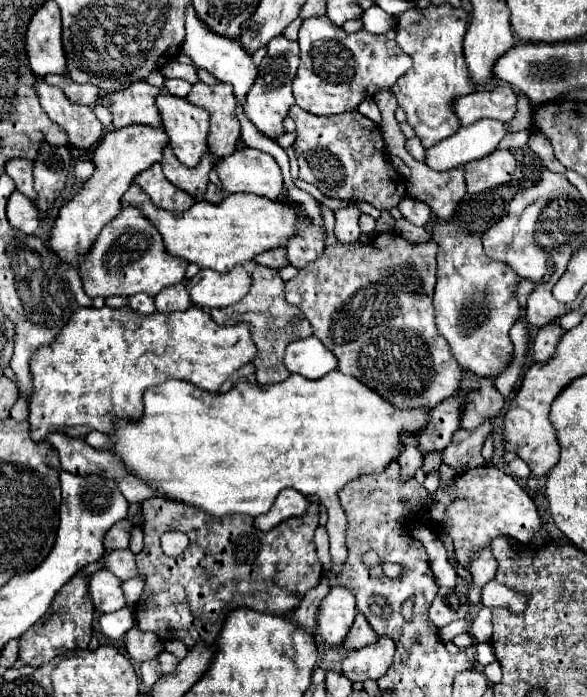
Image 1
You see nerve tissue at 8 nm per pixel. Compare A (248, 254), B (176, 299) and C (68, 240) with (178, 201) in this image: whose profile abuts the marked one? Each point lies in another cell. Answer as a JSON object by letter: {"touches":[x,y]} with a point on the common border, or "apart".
{"A":{"touches":[158,207]},"B":"apart","C":{"touches":[143,170]}}

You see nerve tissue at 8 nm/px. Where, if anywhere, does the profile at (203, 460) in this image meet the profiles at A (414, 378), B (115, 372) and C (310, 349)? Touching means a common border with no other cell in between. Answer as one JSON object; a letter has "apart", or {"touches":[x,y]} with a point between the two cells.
{"A":{"touches":[379,394]},"B":{"touches":[142,403]},"C":{"touches":[314,379]}}

